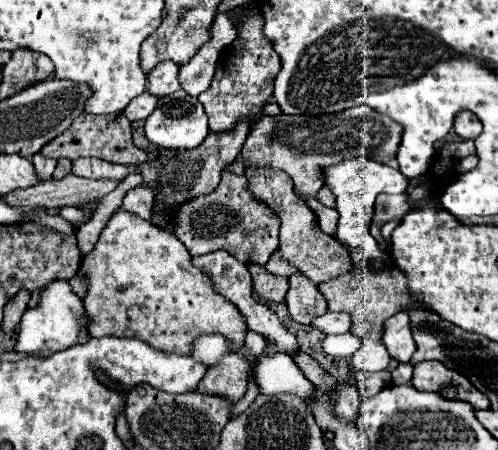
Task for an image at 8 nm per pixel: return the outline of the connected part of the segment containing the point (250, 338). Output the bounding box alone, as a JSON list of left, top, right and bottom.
[246,332,264,364]

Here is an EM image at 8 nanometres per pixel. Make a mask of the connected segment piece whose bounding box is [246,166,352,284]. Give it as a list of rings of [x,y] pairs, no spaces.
[[[248,166],[246,178],[248,178],[248,184],[250,184],[250,192],[258,200],[268,204],[278,214],[278,218],[282,220],[280,252],[282,252],[284,260],[294,264],[314,284],[332,280],[340,274],[346,274],[352,268],[352,260],[348,256],[348,250],[344,250],[344,246],[338,240],[334,240],[332,236],[328,236],[320,228],[316,228],[316,216],[312,216],[314,212],[306,206],[306,202],[302,198],[298,198],[292,192],[292,178],[286,172],[280,172],[280,170],[274,170],[274,168],[252,168],[252,166]]]

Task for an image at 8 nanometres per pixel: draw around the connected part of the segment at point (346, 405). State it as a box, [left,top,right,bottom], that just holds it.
[336,384,362,422]

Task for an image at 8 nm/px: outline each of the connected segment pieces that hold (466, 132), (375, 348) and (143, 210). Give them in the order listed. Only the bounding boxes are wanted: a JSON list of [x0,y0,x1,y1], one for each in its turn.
[[454,112,482,140],[351,338,390,372],[120,186,154,220]]

